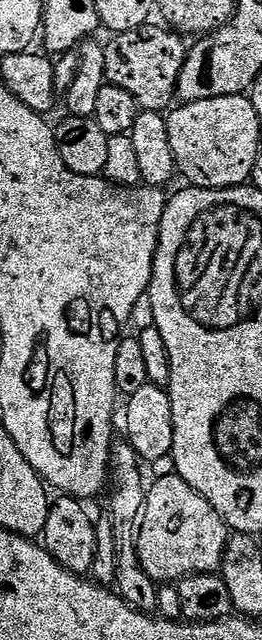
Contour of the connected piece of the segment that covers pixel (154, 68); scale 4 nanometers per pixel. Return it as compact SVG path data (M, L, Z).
M149 23L134 31L117 33L111 38L112 42L104 45L105 82L114 87L122 87L122 91L134 95L141 110L146 113L164 113L177 100L178 79L182 75L189 51L181 34L163 24L156 24Z

